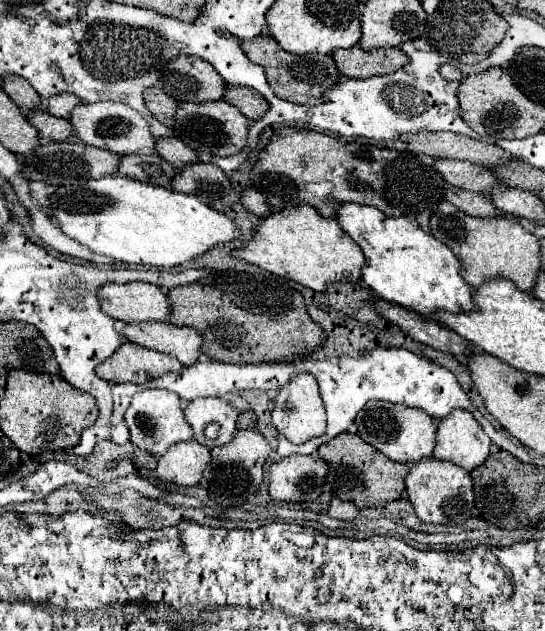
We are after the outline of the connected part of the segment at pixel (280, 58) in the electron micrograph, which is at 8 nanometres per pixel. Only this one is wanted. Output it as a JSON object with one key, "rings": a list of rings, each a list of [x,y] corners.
{"rings":[[[258,35],[256,39],[248,39],[248,41],[240,39],[240,47],[250,61],[254,61],[266,71],[266,79],[274,95],[286,101],[318,105],[322,103],[322,93],[338,83],[338,69],[330,55],[316,55],[316,53],[292,55],[284,51],[270,35]]]}

